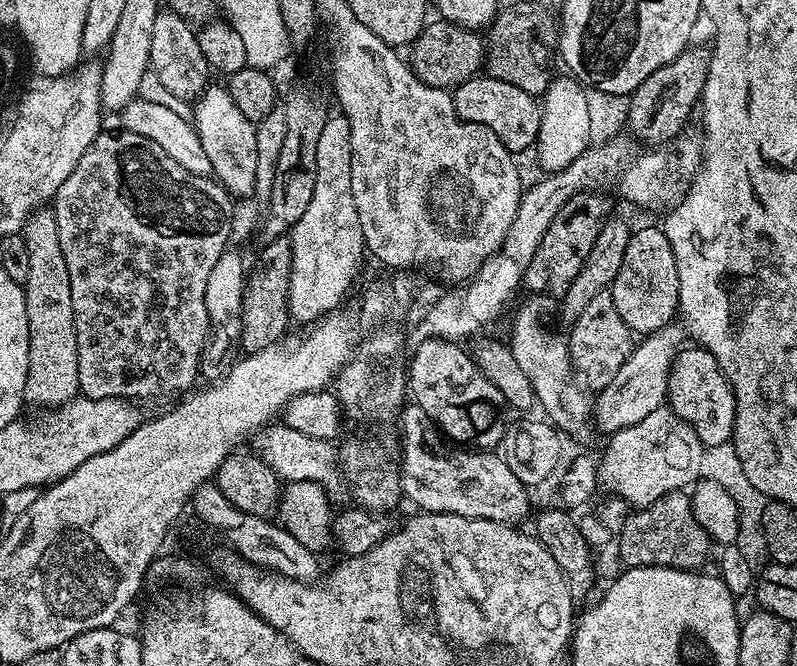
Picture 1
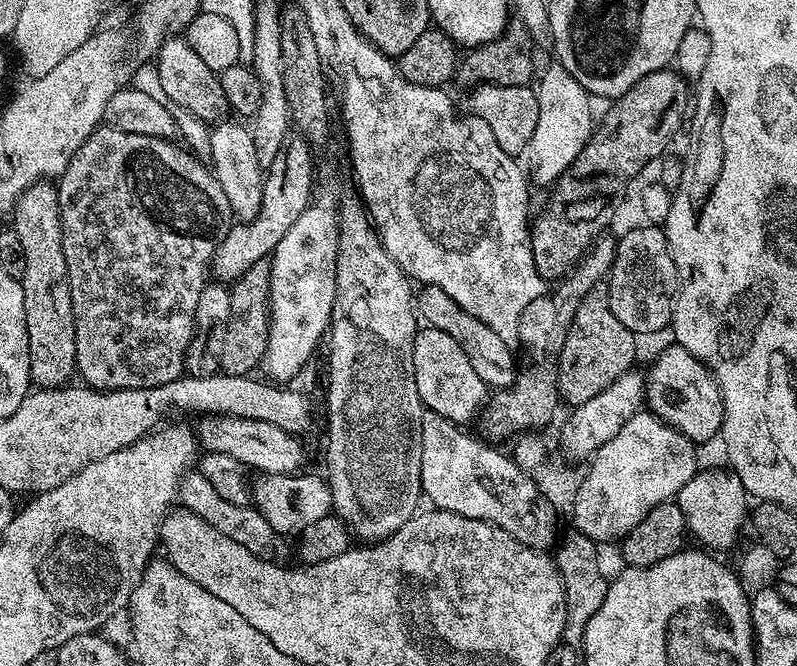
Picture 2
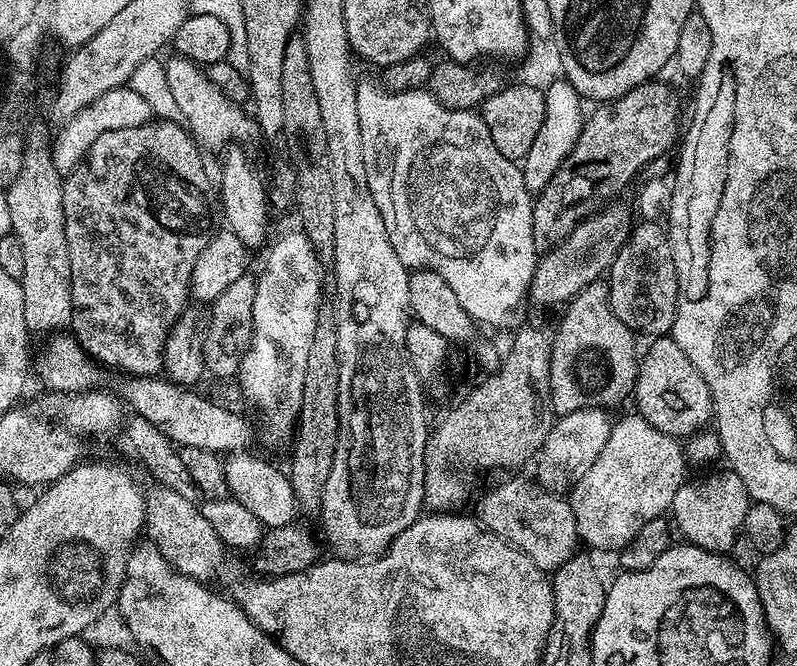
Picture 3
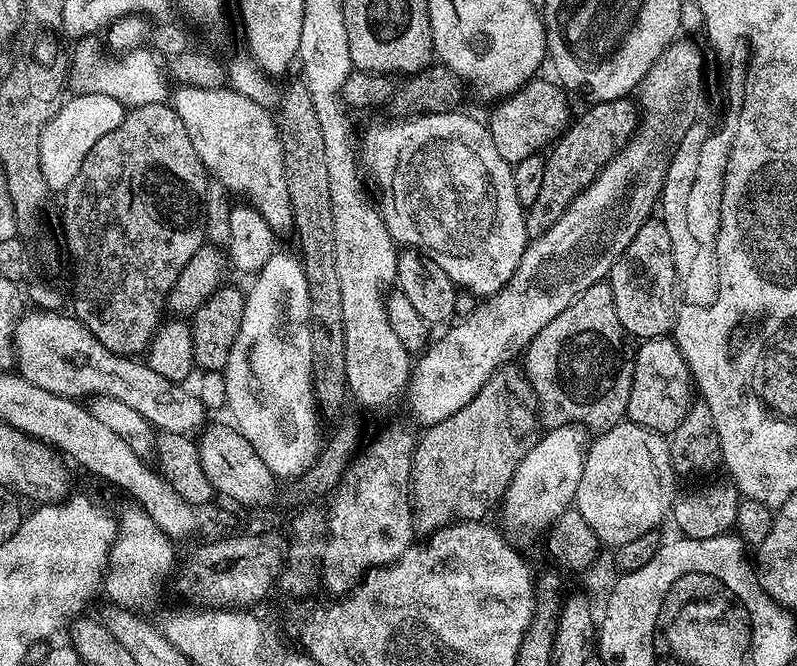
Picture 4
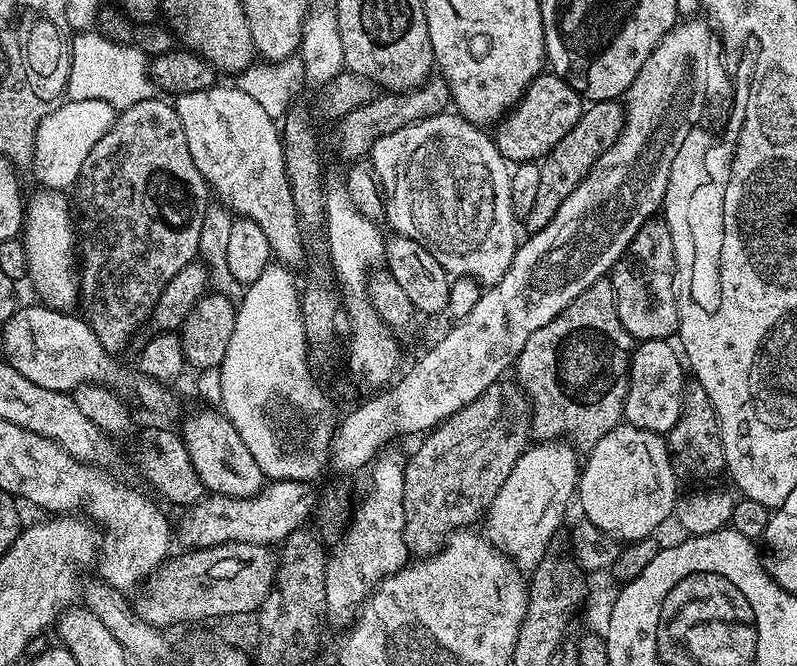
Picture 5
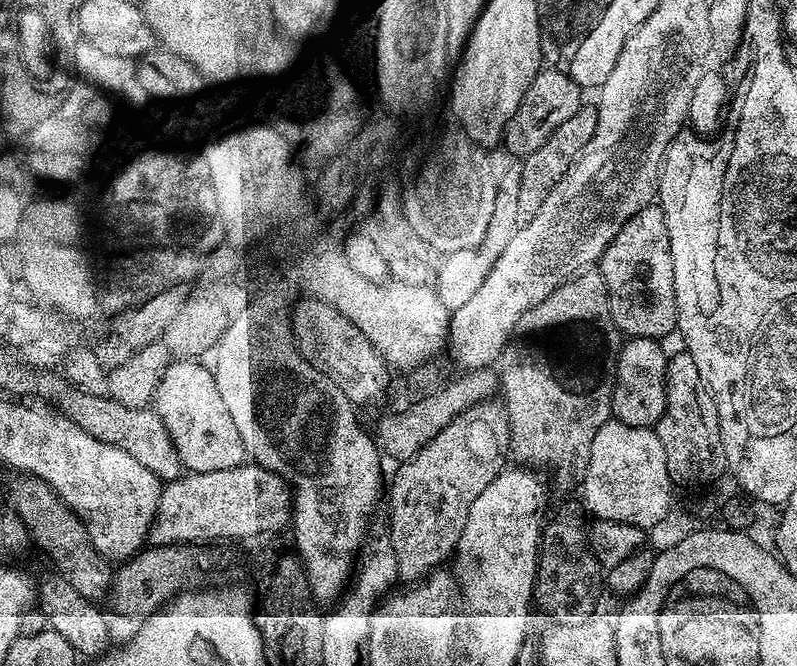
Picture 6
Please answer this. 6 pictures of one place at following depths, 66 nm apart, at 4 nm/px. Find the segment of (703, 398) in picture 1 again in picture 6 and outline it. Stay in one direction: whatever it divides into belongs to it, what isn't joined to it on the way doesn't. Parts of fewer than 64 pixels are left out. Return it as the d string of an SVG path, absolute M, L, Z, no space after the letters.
M641 336L629 339L620 349L618 370L616 371L616 398L614 401L614 416L617 421L635 428L655 429L668 409L668 362L669 353L664 353L660 340L651 340Z

